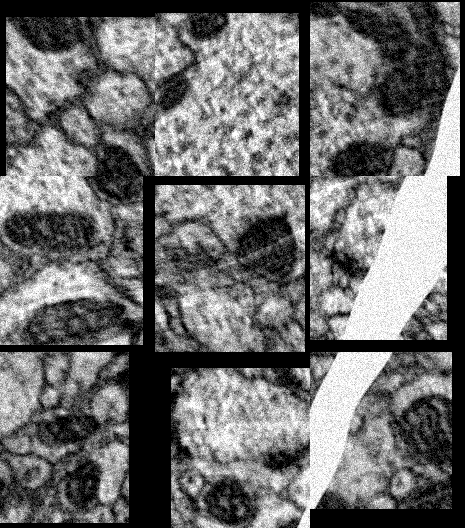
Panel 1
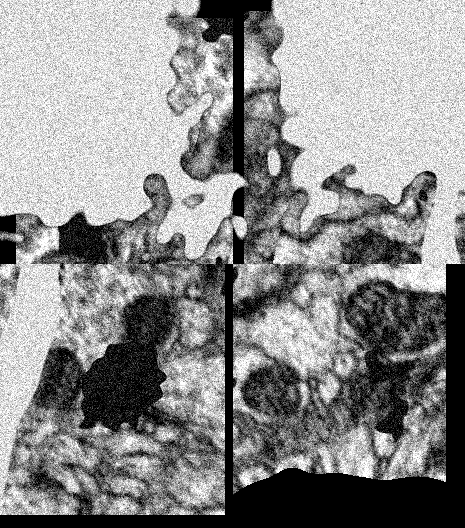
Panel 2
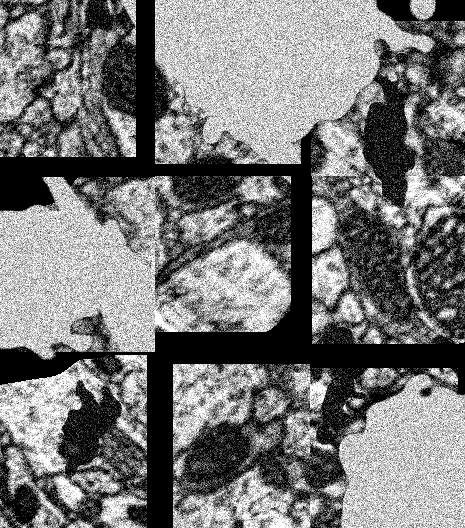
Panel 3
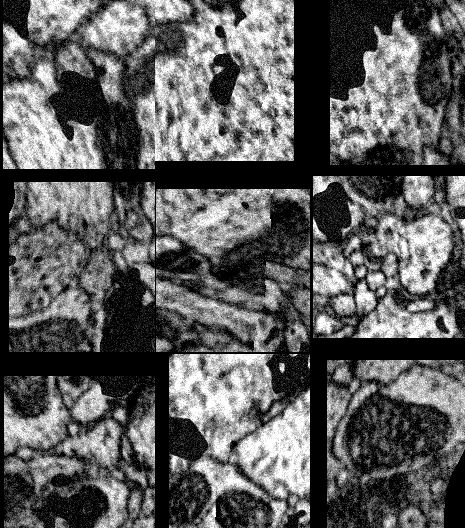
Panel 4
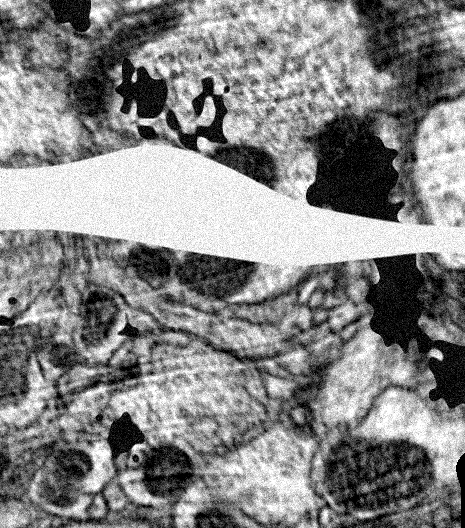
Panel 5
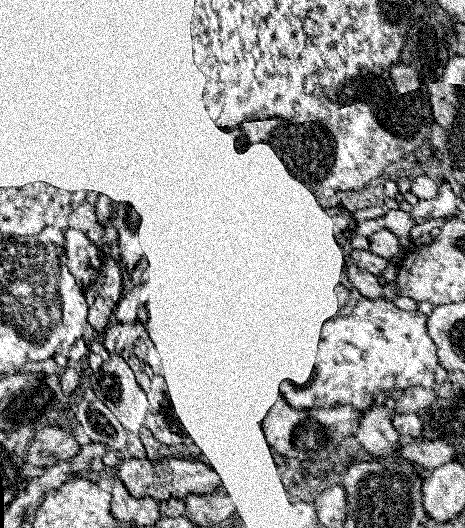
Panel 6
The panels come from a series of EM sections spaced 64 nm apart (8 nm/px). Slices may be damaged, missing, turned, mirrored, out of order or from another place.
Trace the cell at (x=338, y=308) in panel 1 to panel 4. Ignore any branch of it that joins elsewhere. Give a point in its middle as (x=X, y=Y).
(x=317, y=279)

